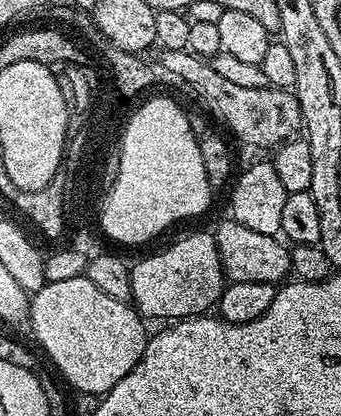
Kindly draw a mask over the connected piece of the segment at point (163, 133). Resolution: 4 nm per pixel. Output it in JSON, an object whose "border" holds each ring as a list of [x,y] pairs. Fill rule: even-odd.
{"border":[[[154,97],[146,101],[127,121],[126,150],[122,163],[121,181],[114,191],[109,209],[106,211],[106,229],[113,233],[111,242],[122,245],[142,245],[158,237],[169,225],[198,217],[210,205],[212,190],[208,175],[204,175],[204,163],[200,159],[200,147],[190,126],[187,110],[182,110],[166,97]]]}

